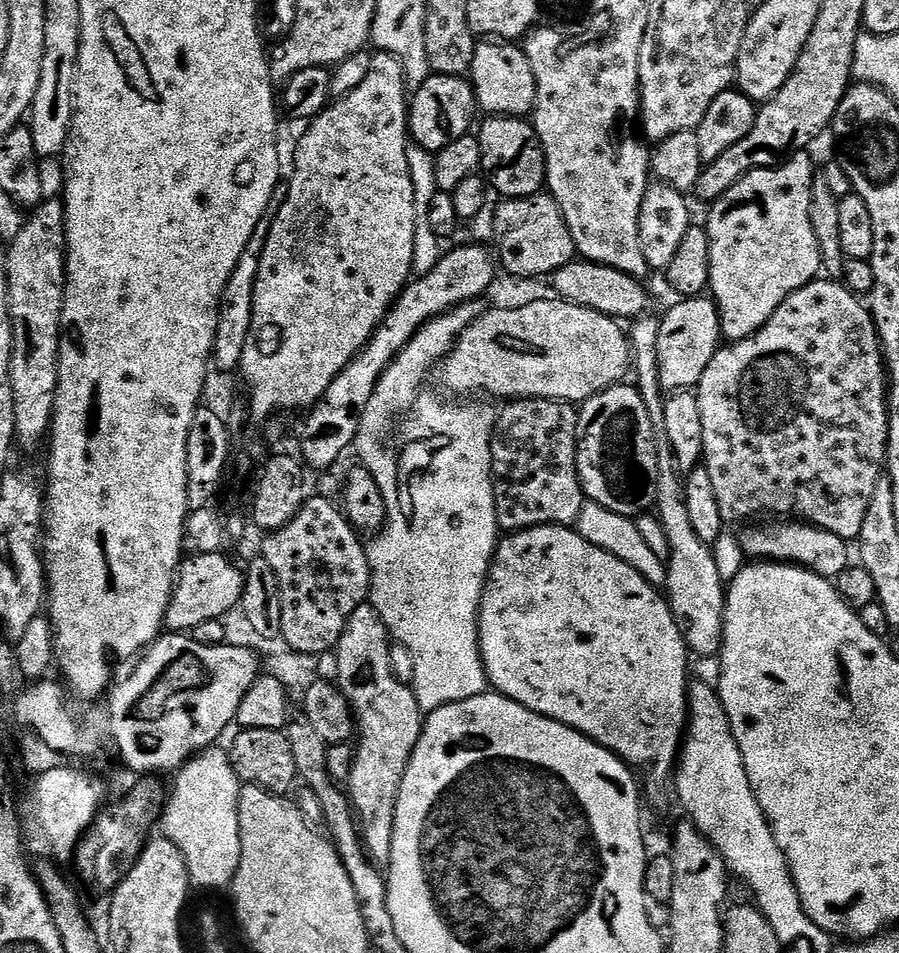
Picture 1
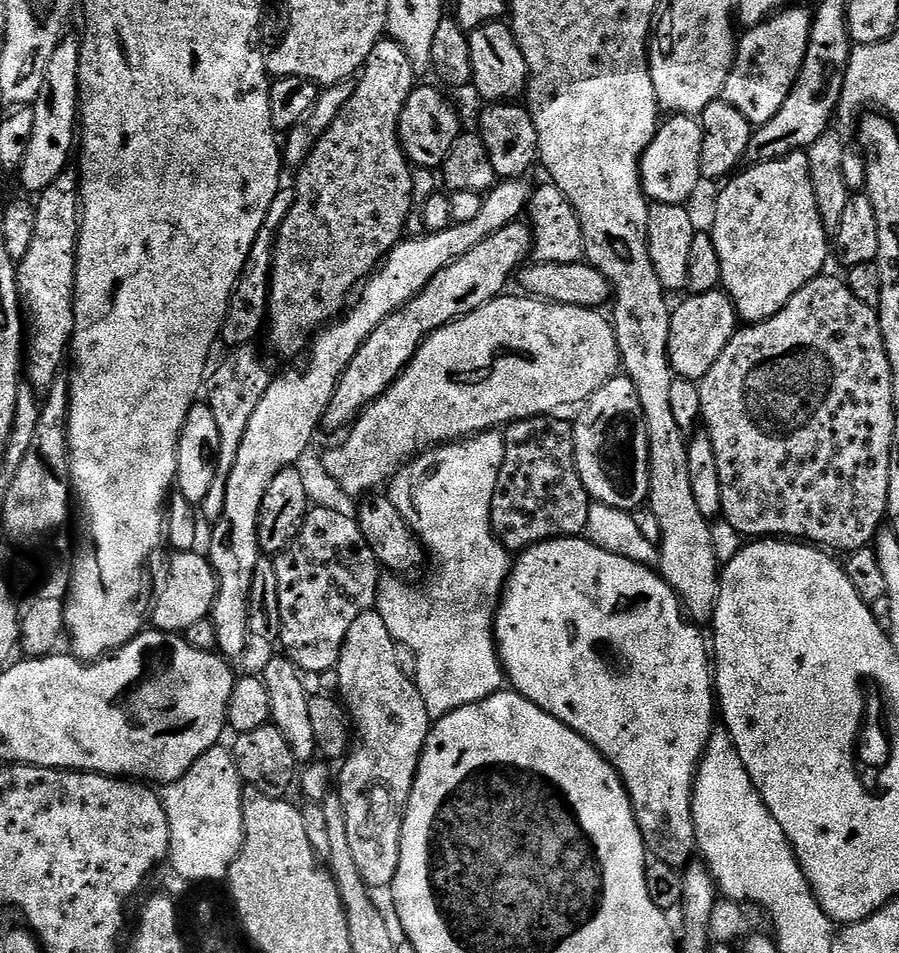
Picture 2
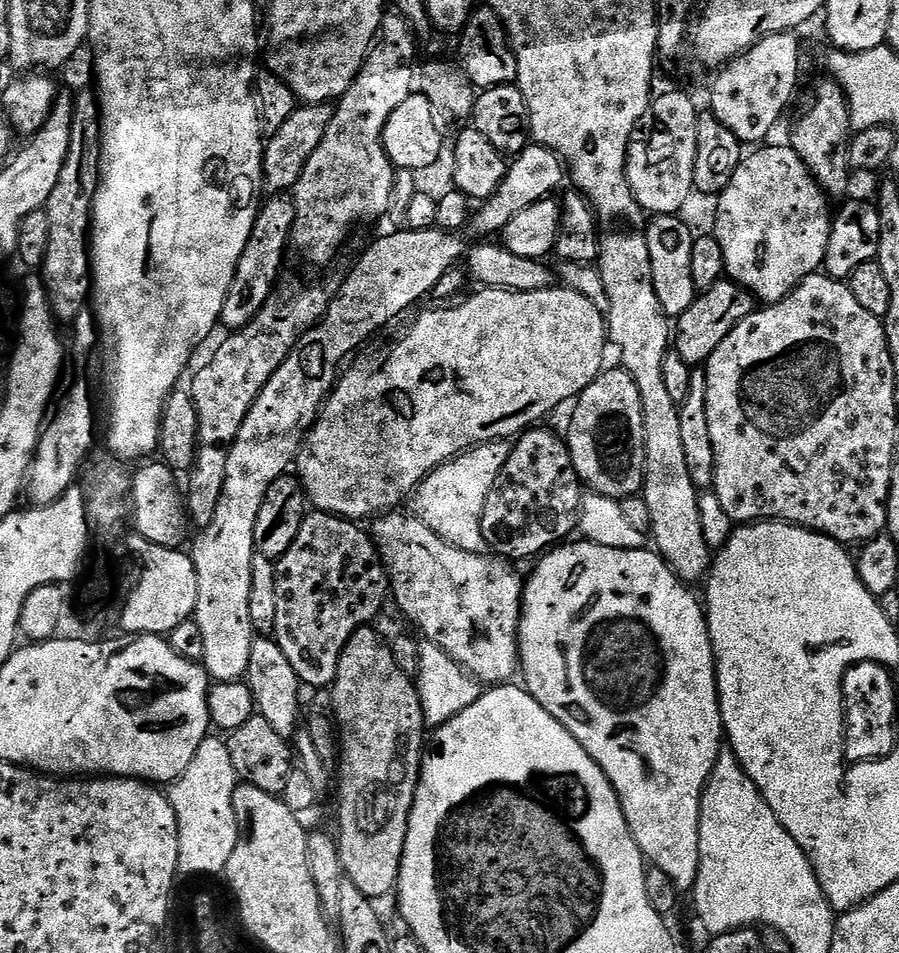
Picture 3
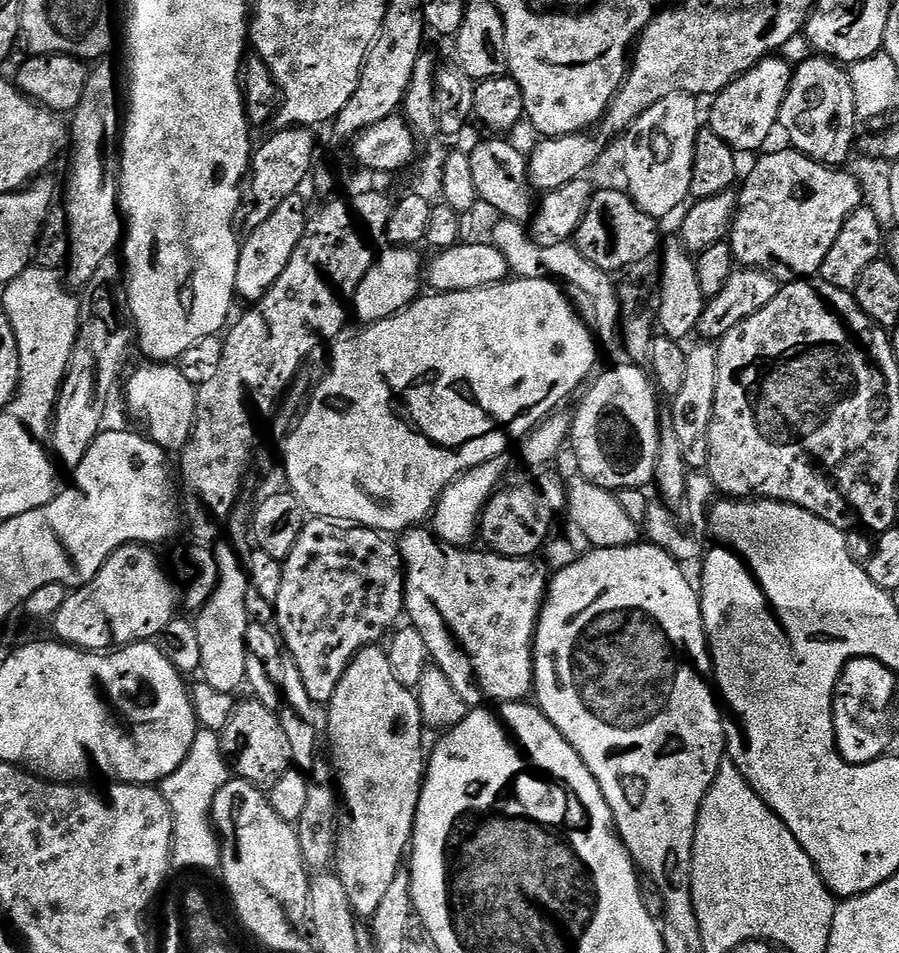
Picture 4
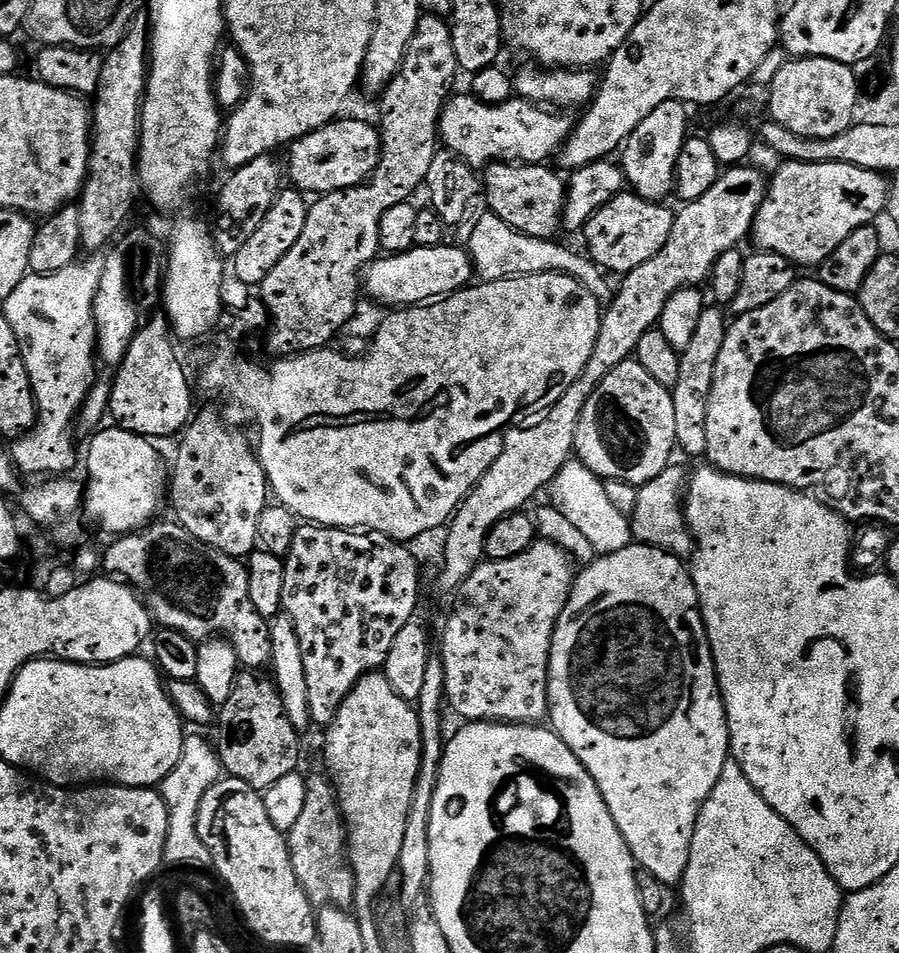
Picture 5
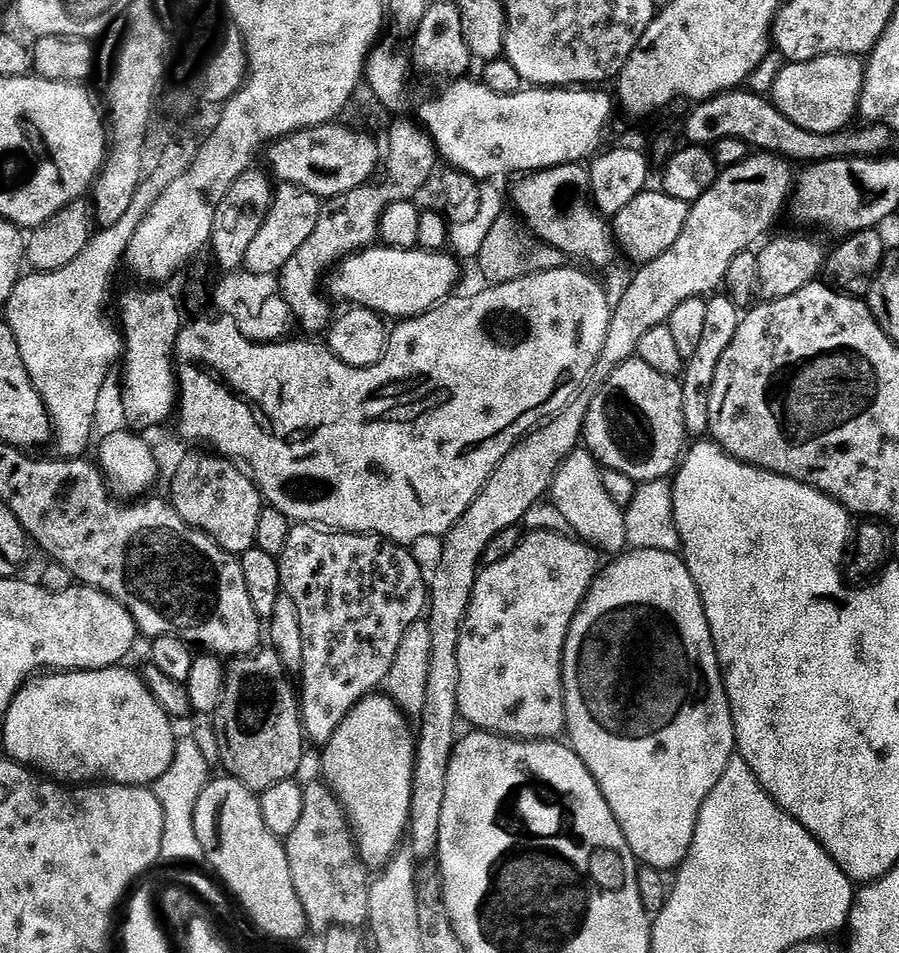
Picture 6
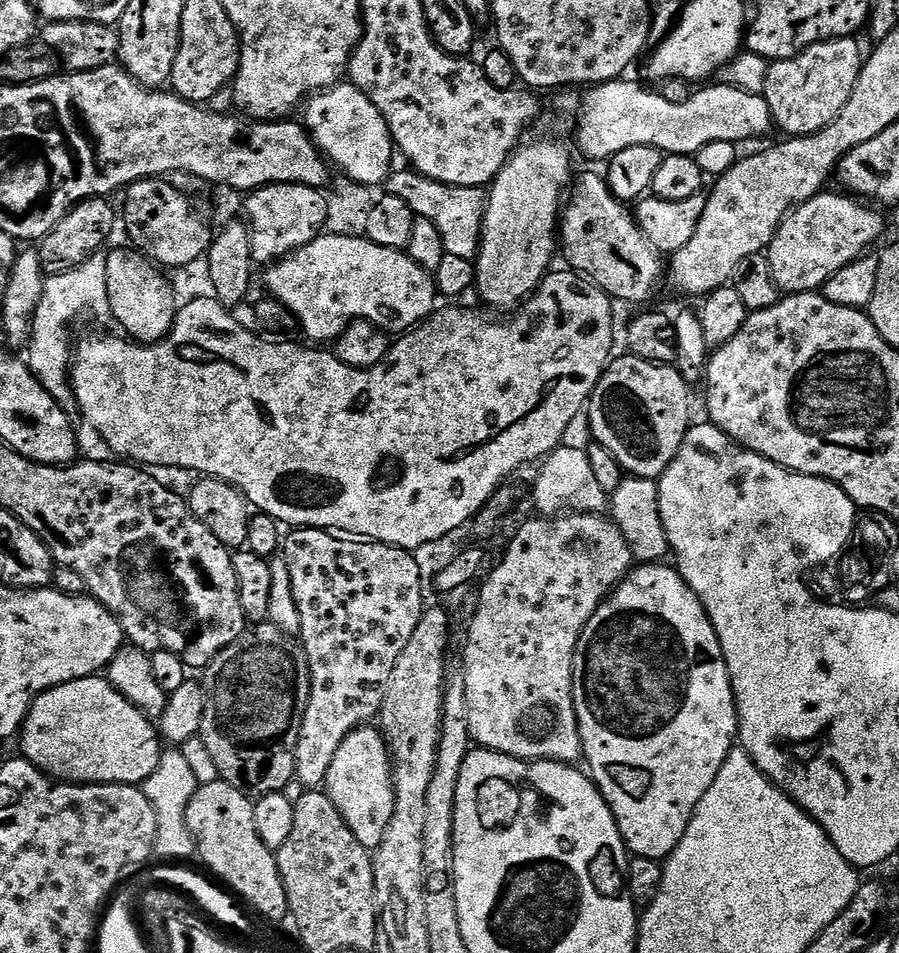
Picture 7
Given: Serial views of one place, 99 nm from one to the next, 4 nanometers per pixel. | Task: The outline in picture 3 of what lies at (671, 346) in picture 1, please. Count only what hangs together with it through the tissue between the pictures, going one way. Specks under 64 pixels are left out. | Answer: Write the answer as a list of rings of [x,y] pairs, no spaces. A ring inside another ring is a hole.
[[[725,278],[719,280],[710,290],[699,293],[696,301],[674,324],[674,351],[690,366],[707,365],[708,359],[722,346],[722,338],[742,322],[754,310],[754,297],[740,284],[733,284]]]

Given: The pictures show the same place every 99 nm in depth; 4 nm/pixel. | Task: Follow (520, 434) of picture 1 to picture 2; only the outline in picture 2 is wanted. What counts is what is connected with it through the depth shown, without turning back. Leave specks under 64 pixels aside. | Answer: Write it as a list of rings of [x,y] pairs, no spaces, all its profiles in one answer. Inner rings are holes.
[[[556,414],[546,416],[531,416],[525,420],[515,420],[513,424],[507,425],[504,437],[504,461],[498,474],[498,482],[494,486],[494,498],[492,499],[492,535],[502,547],[508,549],[509,553],[519,554],[525,548],[533,548],[536,544],[541,544],[547,540],[560,540],[563,536],[583,537],[588,531],[588,515],[592,509],[590,497],[586,486],[582,486],[582,478],[576,469],[576,447],[574,446],[574,428]]]

